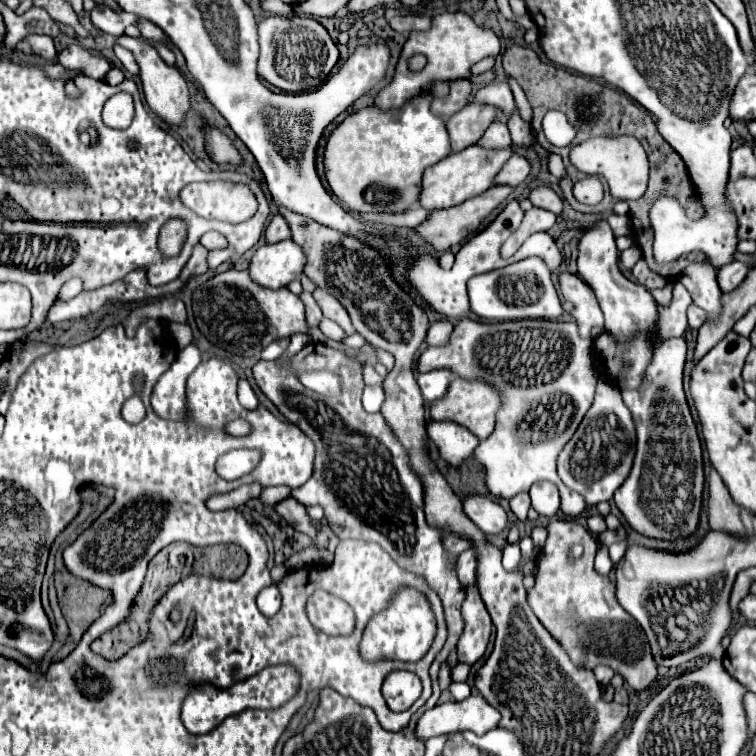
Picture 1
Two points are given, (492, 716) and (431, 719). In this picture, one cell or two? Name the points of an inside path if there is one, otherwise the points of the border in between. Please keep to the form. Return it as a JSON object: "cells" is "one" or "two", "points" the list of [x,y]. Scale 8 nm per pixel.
{"cells":"one","points":[[478,723]]}

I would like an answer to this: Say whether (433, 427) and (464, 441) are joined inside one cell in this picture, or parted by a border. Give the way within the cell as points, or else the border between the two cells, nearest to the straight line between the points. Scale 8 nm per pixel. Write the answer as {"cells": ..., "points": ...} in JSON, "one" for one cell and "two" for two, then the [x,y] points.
{"cells":"one","points":[[450,438]]}

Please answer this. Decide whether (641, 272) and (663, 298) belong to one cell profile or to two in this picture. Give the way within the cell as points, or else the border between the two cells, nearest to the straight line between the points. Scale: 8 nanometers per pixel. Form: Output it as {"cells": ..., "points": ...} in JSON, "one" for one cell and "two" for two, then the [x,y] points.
{"cells":"two","points":[[650,291],[656,288],[663,288],[667,283],[671,283],[672,278]]}

